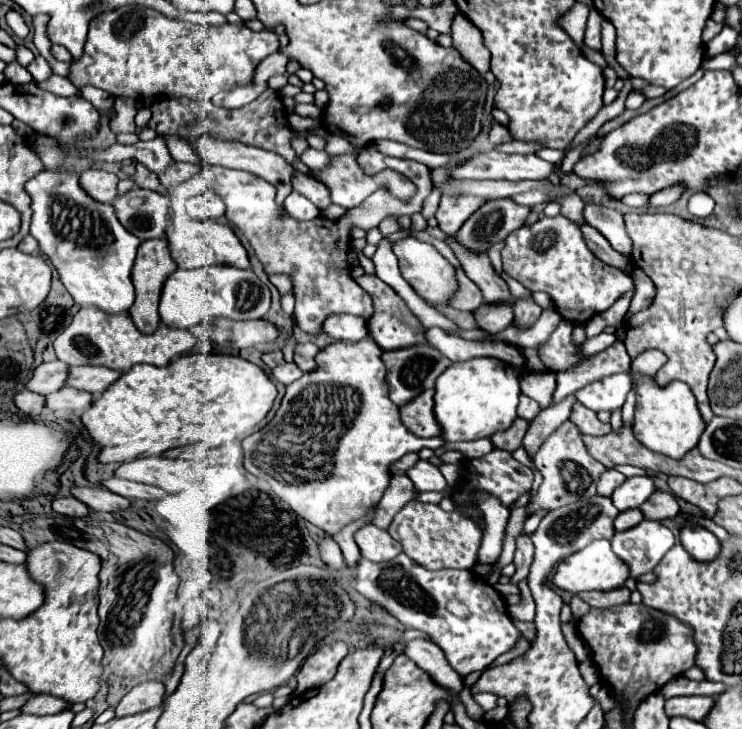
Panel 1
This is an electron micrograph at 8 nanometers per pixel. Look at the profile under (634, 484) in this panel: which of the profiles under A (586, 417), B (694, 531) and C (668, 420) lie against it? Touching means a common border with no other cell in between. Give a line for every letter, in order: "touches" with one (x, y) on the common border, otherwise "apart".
A: apart
B: apart
C: apart

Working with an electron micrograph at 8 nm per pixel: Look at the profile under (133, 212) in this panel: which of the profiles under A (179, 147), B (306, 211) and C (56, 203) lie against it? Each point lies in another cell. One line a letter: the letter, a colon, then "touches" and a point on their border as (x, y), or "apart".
A: apart
B: apart
C: touches (123, 225)

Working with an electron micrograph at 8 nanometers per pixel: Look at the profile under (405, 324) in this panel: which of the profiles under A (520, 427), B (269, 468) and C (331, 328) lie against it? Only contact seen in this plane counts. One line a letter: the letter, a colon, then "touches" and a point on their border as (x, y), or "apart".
A: apart
B: touches (375, 343)
C: touches (367, 328)

